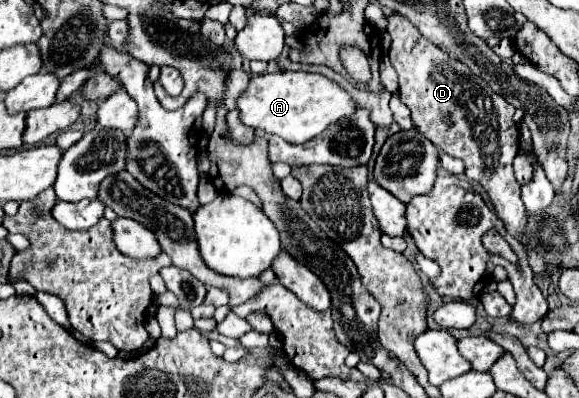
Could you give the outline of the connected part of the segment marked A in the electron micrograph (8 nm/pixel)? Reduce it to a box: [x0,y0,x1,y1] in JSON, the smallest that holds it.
[238,72,356,144]

